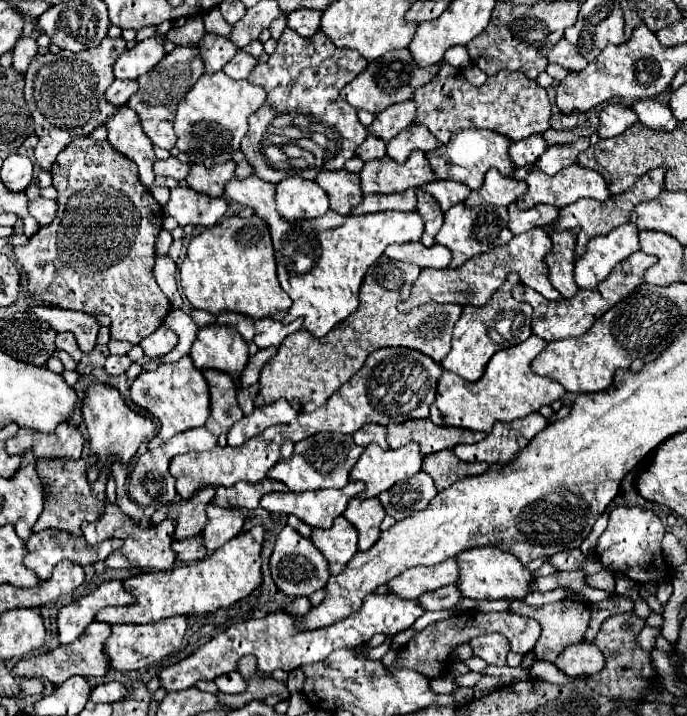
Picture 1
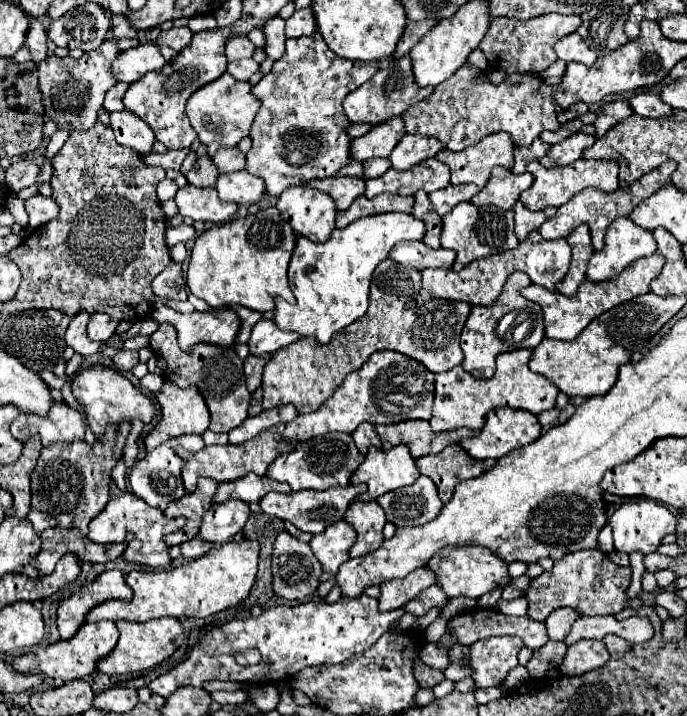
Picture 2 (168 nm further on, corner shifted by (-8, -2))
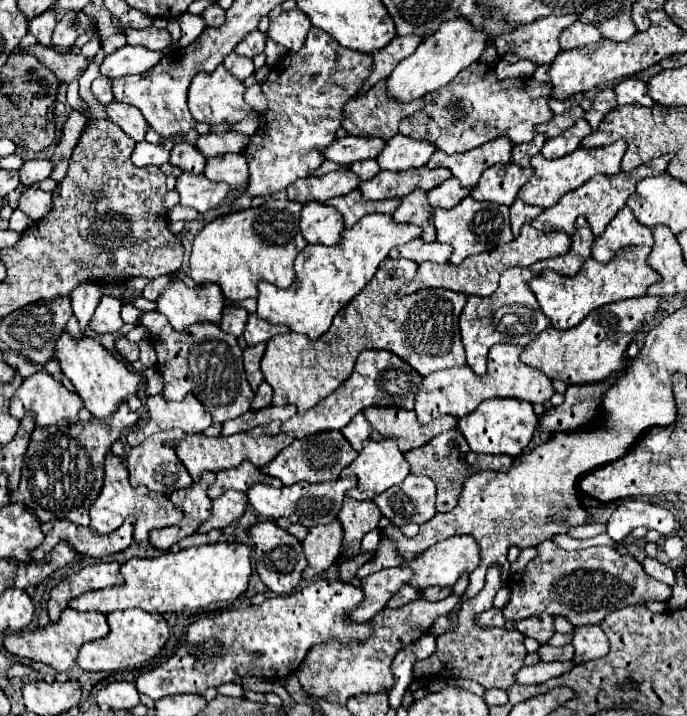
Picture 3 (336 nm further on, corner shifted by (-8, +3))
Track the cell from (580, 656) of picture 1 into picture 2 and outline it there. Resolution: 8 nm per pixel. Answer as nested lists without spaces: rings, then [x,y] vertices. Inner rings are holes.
[[[581,639],[567,649],[567,655],[559,667],[563,675],[583,675],[609,661],[609,653],[603,641]]]

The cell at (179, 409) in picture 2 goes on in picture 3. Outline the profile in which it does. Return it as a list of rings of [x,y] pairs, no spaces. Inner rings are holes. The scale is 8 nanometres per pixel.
[[[157,394],[147,400],[147,408],[149,422],[143,428],[127,434],[129,446],[139,446],[151,434],[167,428],[181,428],[185,434],[195,434],[213,424],[209,412],[205,412],[201,402],[193,394],[187,394],[181,402],[171,402]]]

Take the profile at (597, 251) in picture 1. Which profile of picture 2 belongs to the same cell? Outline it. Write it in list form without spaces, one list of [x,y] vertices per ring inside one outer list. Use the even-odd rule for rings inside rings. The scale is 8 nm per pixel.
[[[619,217],[607,229],[605,247],[593,253],[587,277],[589,281],[613,279],[635,259],[653,255],[655,251],[657,243],[651,231],[637,227],[629,217]]]

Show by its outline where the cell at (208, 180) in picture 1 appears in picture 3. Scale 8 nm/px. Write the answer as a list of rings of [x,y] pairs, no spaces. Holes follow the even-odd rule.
[[[179,142],[179,144],[173,146],[173,152],[171,152],[171,160],[169,162],[173,166],[179,166],[183,172],[203,174],[207,158],[201,154],[201,150],[197,150],[197,146],[187,144],[187,142]]]

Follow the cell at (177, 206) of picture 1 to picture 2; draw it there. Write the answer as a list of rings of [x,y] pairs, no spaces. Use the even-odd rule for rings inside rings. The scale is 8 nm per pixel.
[[[189,183],[177,191],[175,201],[183,217],[203,223],[225,223],[237,211],[237,203],[221,201],[213,187],[193,187]]]

